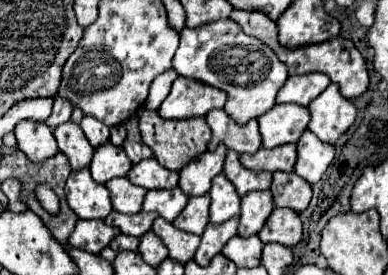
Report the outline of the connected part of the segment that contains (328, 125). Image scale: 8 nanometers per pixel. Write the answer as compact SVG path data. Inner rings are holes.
M330 83L330 85L326 87L326 91L322 91L322 93L308 105L308 109L310 109L310 115L312 115L312 119L310 119L310 123L308 123L308 129L310 129L314 135L318 135L322 141L326 141L326 143L336 143L336 141L340 139L340 135L346 133L346 131L352 127L352 123L356 121L356 107L352 105L352 101L348 101L348 99L344 99L344 97L340 95L338 83Z

